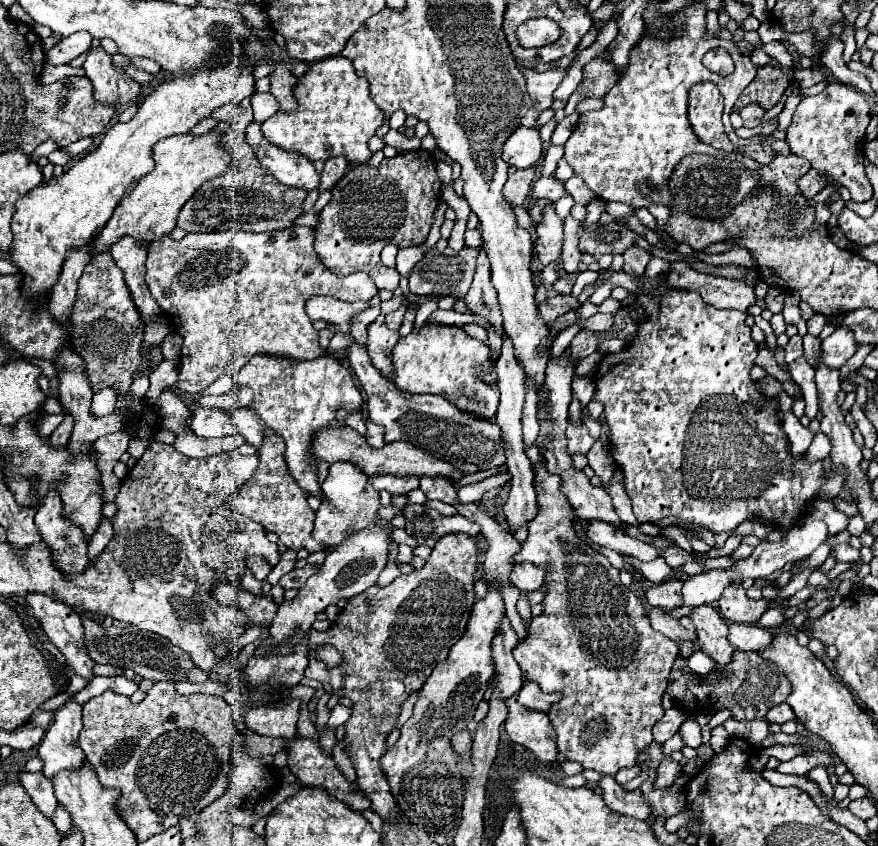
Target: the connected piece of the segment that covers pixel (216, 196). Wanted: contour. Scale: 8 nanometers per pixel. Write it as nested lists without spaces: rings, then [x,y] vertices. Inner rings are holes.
[[[250,99],[238,105],[236,113],[228,119],[230,127],[224,133],[224,143],[232,153],[230,167],[224,175],[206,181],[180,209],[178,227],[186,233],[212,233],[224,229],[244,229],[244,231],[276,231],[286,229],[300,215],[300,205],[306,191],[296,187],[284,187],[274,181],[268,171],[264,171],[246,143],[246,127],[252,123]]]

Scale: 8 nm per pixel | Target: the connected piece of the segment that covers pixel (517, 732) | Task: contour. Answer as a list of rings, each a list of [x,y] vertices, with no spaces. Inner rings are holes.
[[[516,695],[508,699],[508,717],[504,721],[504,727],[514,743],[530,749],[540,761],[554,763],[558,759],[556,731],[552,729],[550,719],[546,717],[546,713],[520,707]]]

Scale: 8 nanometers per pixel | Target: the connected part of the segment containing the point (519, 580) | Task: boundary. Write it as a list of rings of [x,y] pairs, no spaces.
[[[528,561],[518,563],[510,575],[510,581],[522,591],[538,589],[542,585],[542,579],[544,579],[544,571],[540,571],[538,567],[532,567],[532,563]]]

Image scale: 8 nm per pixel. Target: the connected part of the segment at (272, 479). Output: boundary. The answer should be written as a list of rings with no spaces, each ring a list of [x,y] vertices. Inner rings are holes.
[[[268,429],[264,435],[266,435],[266,439],[258,451],[260,467],[258,467],[256,475],[252,479],[248,479],[248,483],[244,483],[240,493],[236,497],[228,499],[228,503],[232,505],[232,509],[236,513],[246,515],[246,517],[262,523],[266,531],[274,531],[288,549],[294,549],[294,551],[298,551],[298,549],[308,549],[308,551],[324,549],[324,547],[320,547],[320,543],[316,543],[312,539],[314,511],[306,503],[306,491],[300,489],[298,483],[294,481],[294,477],[288,473],[288,467],[284,461],[284,441],[280,439],[280,435],[274,435]]]

